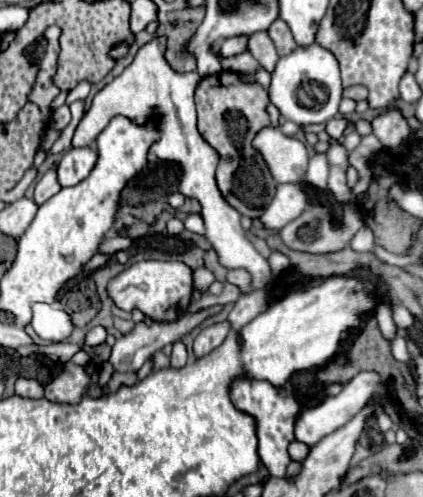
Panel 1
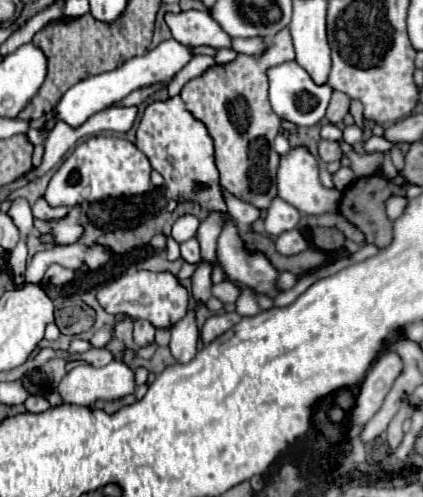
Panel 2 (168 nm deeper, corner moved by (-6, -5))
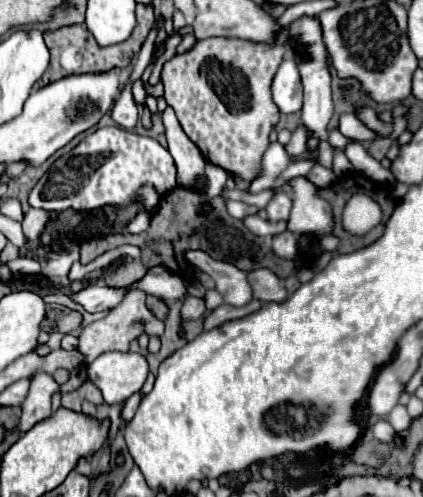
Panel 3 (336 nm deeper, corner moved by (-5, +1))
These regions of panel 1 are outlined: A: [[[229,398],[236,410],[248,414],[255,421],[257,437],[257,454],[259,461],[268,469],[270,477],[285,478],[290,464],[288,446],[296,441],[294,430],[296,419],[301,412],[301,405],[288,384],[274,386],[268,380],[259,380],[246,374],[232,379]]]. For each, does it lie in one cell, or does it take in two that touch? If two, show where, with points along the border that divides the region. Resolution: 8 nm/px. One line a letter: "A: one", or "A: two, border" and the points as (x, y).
A: one

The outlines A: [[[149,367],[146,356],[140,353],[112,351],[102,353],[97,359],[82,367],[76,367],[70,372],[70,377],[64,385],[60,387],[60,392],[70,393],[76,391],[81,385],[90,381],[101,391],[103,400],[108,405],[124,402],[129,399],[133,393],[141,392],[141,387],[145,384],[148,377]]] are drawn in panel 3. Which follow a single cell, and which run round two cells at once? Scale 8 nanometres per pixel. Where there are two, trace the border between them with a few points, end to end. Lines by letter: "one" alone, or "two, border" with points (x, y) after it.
A: one

